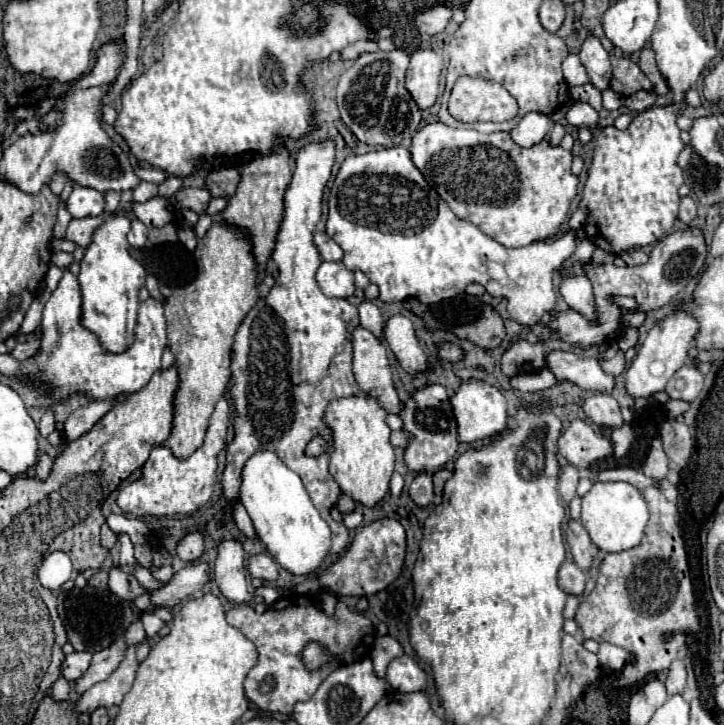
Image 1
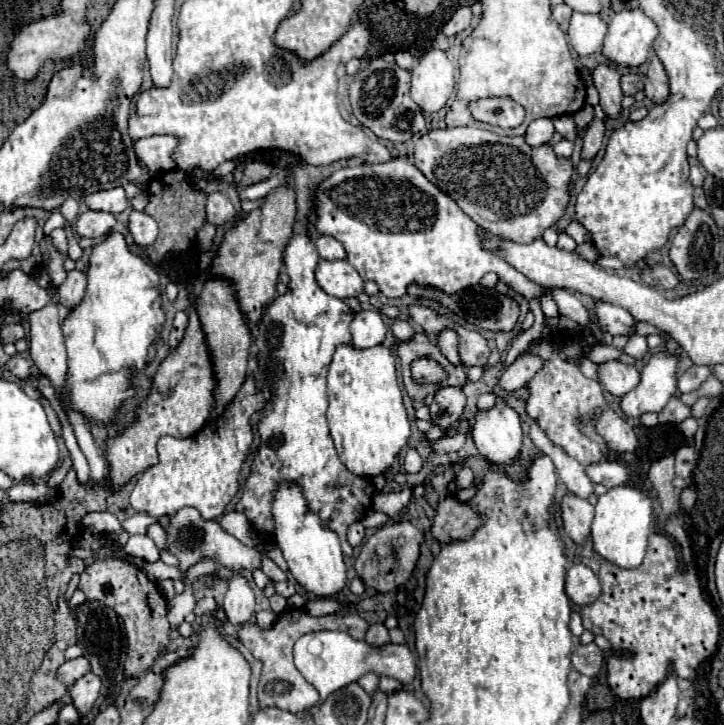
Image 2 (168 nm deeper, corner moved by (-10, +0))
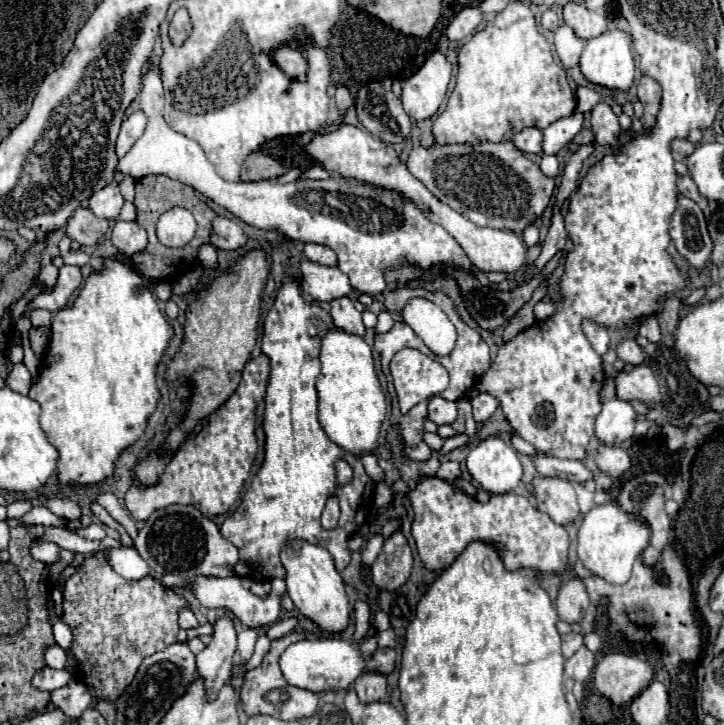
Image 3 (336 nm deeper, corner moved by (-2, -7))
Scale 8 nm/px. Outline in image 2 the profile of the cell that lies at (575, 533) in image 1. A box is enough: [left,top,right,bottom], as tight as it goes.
[562,495,594,545]

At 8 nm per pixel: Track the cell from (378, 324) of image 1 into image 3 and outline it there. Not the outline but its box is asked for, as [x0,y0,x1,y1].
[316,328,386,456]

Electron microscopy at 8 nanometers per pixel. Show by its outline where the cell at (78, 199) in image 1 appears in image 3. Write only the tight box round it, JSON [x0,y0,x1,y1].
[90,184,124,220]

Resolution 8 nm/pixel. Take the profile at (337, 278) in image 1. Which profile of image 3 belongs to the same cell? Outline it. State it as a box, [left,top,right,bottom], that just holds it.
[300,260,352,302]

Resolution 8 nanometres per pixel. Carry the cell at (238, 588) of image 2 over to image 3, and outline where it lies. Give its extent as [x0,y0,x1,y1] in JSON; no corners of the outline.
[196,616,236,702]

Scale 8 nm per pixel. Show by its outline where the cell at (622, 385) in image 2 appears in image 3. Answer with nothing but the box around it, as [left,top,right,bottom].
[616,366,662,410]

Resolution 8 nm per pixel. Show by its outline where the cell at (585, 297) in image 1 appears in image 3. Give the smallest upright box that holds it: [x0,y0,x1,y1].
[616,338,644,366]

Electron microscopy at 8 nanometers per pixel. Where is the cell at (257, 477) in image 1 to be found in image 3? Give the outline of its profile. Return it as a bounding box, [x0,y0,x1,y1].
[282,540,350,632]

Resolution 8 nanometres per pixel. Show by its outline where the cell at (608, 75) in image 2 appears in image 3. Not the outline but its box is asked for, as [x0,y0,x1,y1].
[590,102,620,146]

